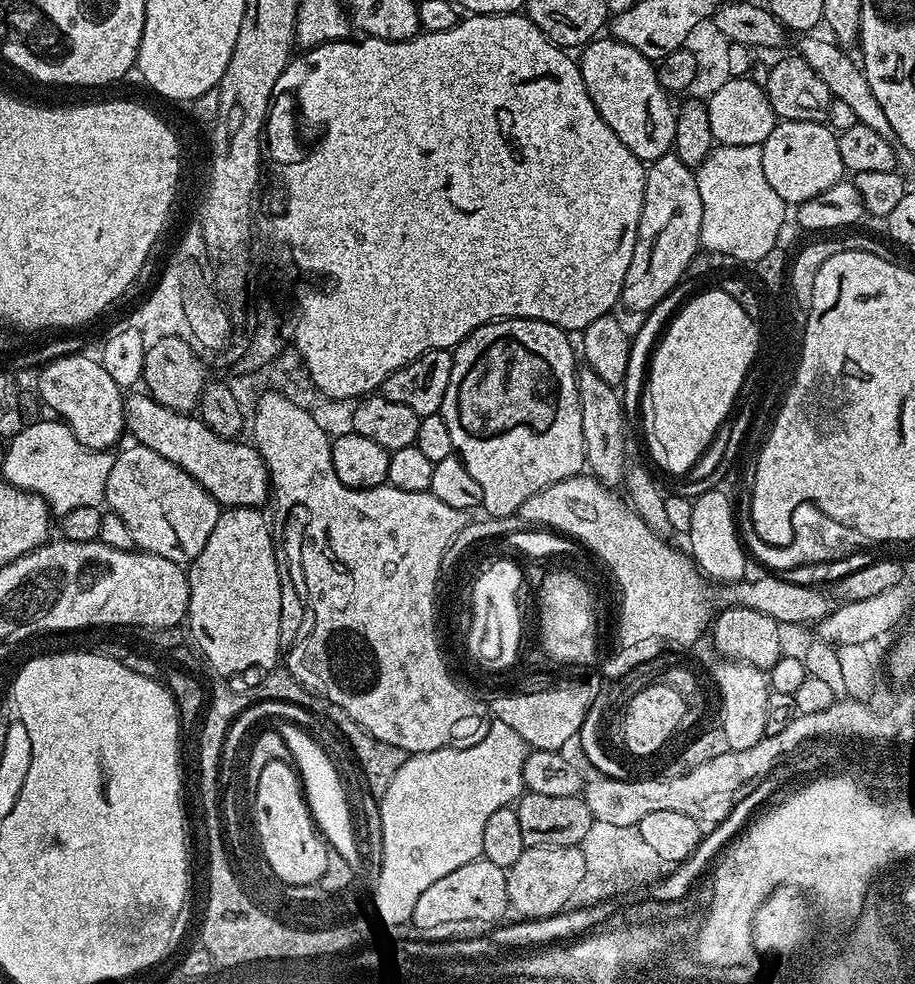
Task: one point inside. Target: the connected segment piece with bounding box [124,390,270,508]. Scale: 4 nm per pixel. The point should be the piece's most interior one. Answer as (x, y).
(234, 474)

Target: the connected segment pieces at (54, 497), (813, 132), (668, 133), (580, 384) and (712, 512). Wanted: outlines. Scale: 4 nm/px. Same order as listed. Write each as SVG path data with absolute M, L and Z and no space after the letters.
M41 418L34 424L24 424L7 441L8 453L4 456L3 479L15 488L38 494L56 518L65 516L70 510L78 510L78 506L100 508L104 504L113 453L82 446L82 442L78 442L67 424L56 418L51 419Z
M780 120L776 129L762 145L762 171L766 173L766 182L782 198L785 205L799 206L810 198L830 190L840 180L845 179L842 154L838 154L837 133L827 123L798 122Z
M611 38L588 41L580 54L578 63L582 82L586 82L586 94L590 94L590 102L594 102L606 126L618 134L622 146L641 162L657 160L673 151L676 108L668 101L671 100L669 93L660 85L657 65L638 54L634 46Z
M588 365L576 371L576 389L582 410L582 432L584 434L584 459L591 475L609 486L616 486L624 479L624 408L620 405L617 389L610 382L602 382L598 374Z
M727 491L704 492L700 497L692 500L692 505L694 515L690 521L690 530L686 534L686 540L688 540L689 546L687 547L690 549L690 555L695 560L697 568L712 582L715 580L743 581L746 576L744 567L747 566L749 557L746 555L740 533L736 531L736 514L731 495Z

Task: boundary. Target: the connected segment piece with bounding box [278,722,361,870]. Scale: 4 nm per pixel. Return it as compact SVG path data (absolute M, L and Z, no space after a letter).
M284 722L279 725L278 731L288 748L291 763L299 775L304 797L308 799L308 808L312 812L312 820L320 829L320 835L324 837L327 845L338 850L352 868L359 869L360 851L352 825L352 806L349 804L348 788L340 781L338 769L316 768L316 759L323 754L324 748L302 727L299 723Z

